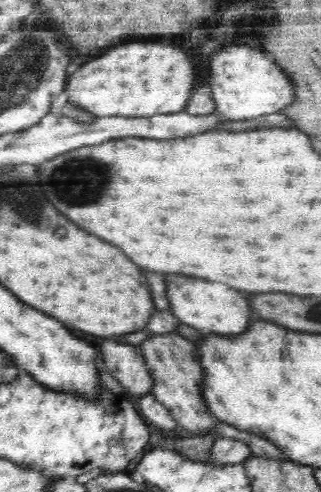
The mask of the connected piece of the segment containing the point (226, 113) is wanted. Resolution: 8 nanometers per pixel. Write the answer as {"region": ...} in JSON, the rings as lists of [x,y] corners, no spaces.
{"region":[[[228,45],[210,57],[210,78],[207,83],[215,103],[213,113],[240,125],[246,119],[280,111],[292,103],[294,85],[274,63],[272,55],[248,45]]]}

